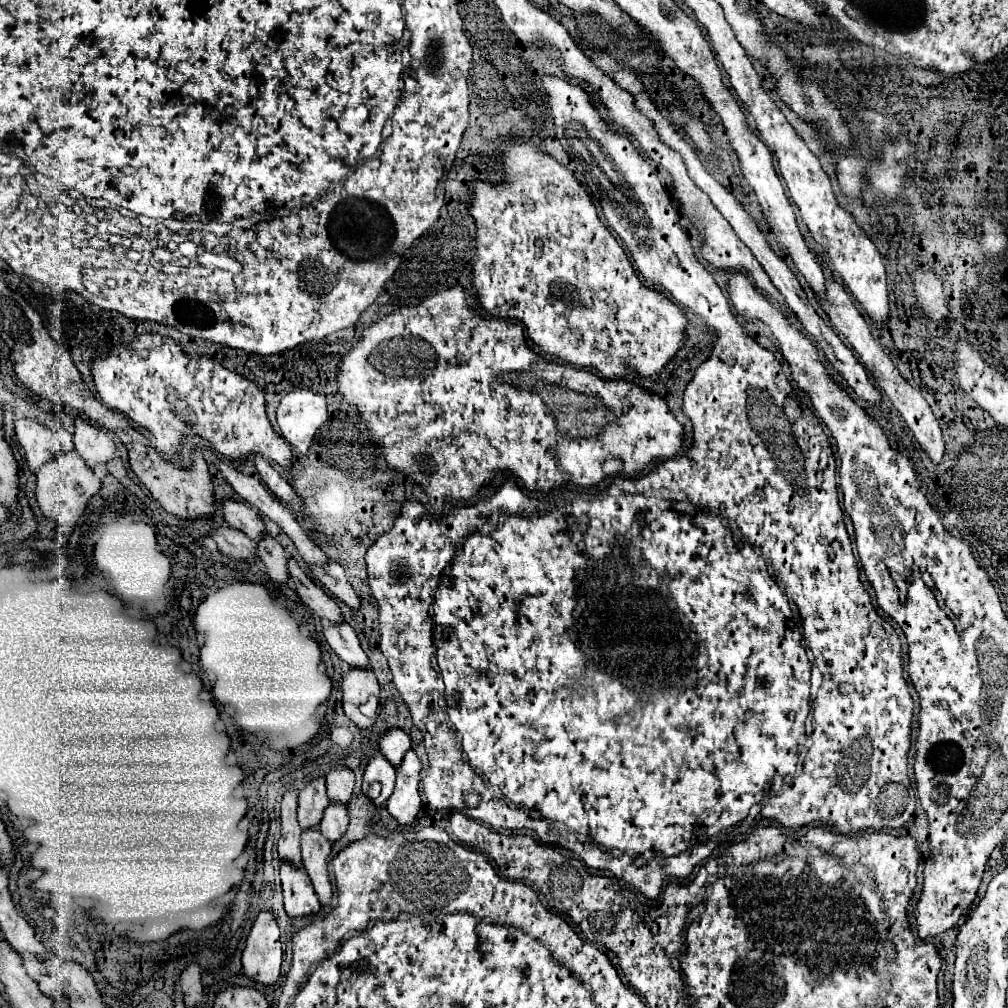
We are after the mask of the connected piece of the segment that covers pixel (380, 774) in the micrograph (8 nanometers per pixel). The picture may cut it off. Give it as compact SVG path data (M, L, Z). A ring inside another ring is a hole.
M374 753L366 771L364 771L364 781L362 781L362 791L366 797L370 797L370 785L372 783L380 783L380 795L374 801L376 807L384 807L388 797L392 795L394 789L394 779L396 779L396 771L392 769L392 765L382 757L382 753Z

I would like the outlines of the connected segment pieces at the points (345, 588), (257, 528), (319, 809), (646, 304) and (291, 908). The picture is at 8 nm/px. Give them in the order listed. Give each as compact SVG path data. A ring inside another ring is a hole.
M330 561L324 567L312 567L312 575L322 587L326 587L336 599L346 603L350 609L354 609L354 611L360 609L360 599L354 593L354 589L350 587L344 569L336 561Z
M228 499L222 503L222 513L224 513L224 519L230 527L242 531L244 535L248 535L256 543L262 541L264 535L268 533L266 525L262 523L256 509L248 507L246 503L234 503Z
M324 779L308 783L298 797L298 823L302 829L314 829L320 825L326 807L330 805Z
M524 139L522 143L510 143L510 141L502 143L500 145L500 157L502 157L502 165L504 165L502 183L470 179L470 191L472 191L470 215L474 217L474 223L476 223L476 255L470 261L472 263L472 297L480 303L480 307L488 315L498 317L498 319L516 319L516 321L520 321L526 327L530 339L544 353L550 353L550 355L560 357L564 361L570 361L570 363L574 363L578 367L594 367L594 369L598 369L598 373L604 379L626 377L628 371L632 371L634 375L640 375L640 377L650 377L650 375L662 371L666 367L666 363L670 363L676 357L678 349L684 343L686 325L688 325L684 309L678 307L676 303L672 303L666 295L662 295L654 287L646 287L640 281L638 273L634 271L634 267L632 267L632 263L628 259L628 253L616 241L616 237L604 227L604 223L598 219L598 213L596 213L596 207L592 203L592 197L590 197L588 189L574 177L574 173L570 169L566 169L562 163L558 163L548 153L540 151L528 139Z
M280 861L280 879L282 879L282 895L284 895L284 909L290 917L308 917L320 911L318 897L314 887L302 869L302 865L294 867L286 861Z

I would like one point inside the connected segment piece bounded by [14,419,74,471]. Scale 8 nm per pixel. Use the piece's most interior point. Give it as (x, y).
(40, 444)

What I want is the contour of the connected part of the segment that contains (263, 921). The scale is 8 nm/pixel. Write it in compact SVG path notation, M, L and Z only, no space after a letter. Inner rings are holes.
M262 911L252 925L242 953L244 975L256 983L274 985L280 975L280 963L282 949L276 917L270 911Z

